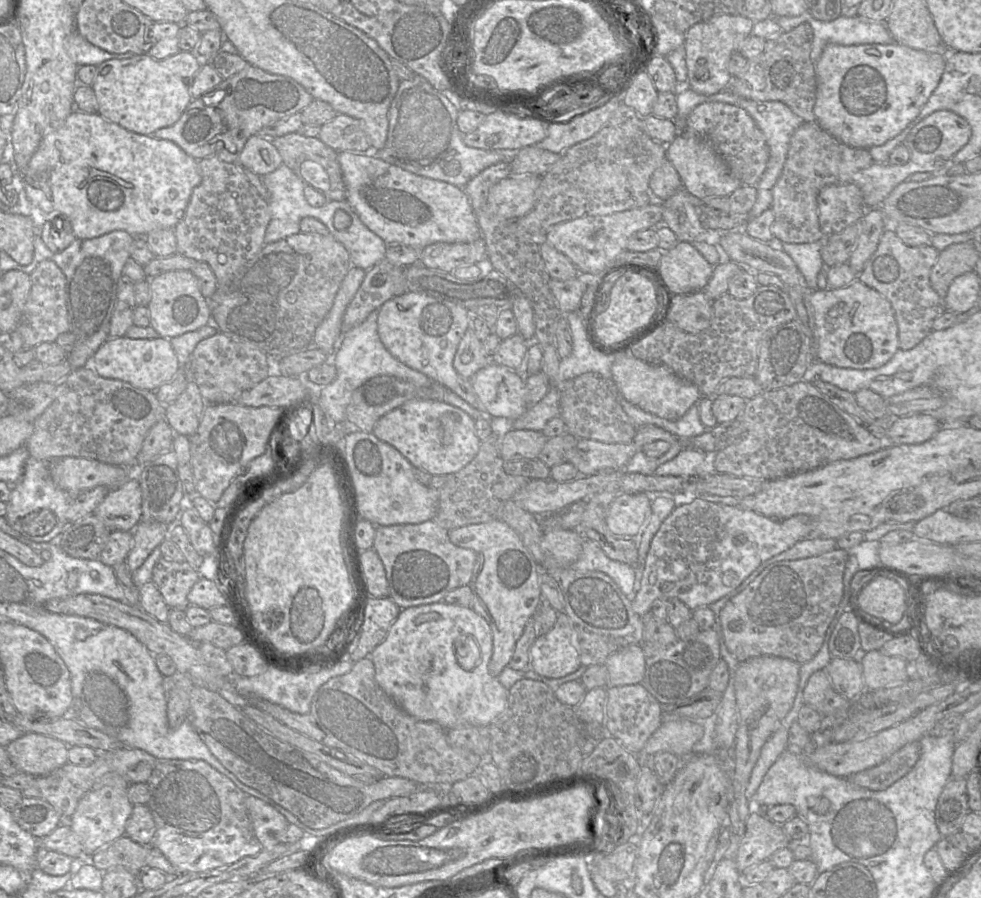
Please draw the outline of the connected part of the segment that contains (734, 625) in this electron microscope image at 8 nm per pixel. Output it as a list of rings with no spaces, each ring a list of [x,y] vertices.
[[[836,548],[819,556],[779,561],[768,566],[720,612],[726,647],[739,661],[758,656],[788,658],[800,664],[820,650],[826,630],[843,597],[848,550]]]

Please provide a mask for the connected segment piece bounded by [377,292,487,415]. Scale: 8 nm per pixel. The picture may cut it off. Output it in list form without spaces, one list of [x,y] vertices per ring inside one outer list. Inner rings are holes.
[[[406,292],[386,301],[379,308],[377,330],[385,348],[400,362],[417,370],[433,383],[439,383],[487,415],[475,393],[470,378],[464,378],[453,367],[460,340],[470,325],[472,314],[465,308],[442,299]]]

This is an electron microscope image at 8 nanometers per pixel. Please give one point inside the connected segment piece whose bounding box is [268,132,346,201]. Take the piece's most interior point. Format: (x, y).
(316, 164)

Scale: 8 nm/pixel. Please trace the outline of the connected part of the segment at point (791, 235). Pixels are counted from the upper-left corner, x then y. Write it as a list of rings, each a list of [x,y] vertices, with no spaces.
[[[804,121],[791,137],[781,175],[772,190],[771,209],[775,218],[771,232],[774,238],[785,243],[824,242],[826,237],[820,229],[818,215],[819,191],[828,184],[853,182],[854,174],[873,162],[868,149],[848,146],[816,121]]]

